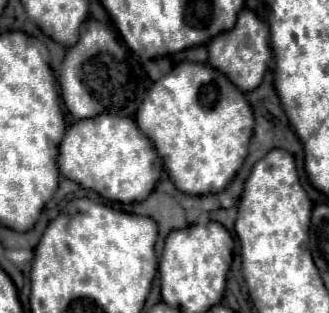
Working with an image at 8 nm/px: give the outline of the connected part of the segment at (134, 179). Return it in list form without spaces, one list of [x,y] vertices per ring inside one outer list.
[[[99,114],[99,118],[79,120],[67,130],[59,146],[57,164],[65,178],[97,192],[105,200],[131,204],[143,202],[155,188],[161,176],[161,170],[155,170],[157,160],[155,146],[131,118]]]

